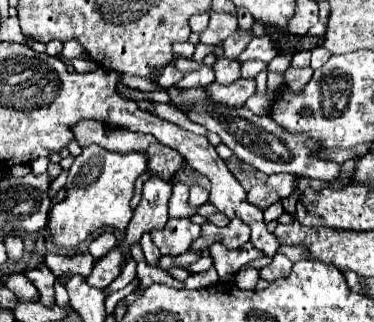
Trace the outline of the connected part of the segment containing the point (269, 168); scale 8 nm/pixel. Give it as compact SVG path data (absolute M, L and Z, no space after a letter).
M190 87L182 91L182 97L178 97L178 101L194 101L194 105L198 105L198 109L194 109L194 113L188 113L186 117L192 123L200 123L204 125L208 131L216 133L222 143L226 147L232 149L232 153L252 165L254 169L266 173L266 175L274 175L274 173L292 173L298 177L310 177L310 179L318 179L324 183L336 181L340 177L340 163L328 161L328 159L320 159L320 151L324 149L322 145L318 145L318 141L314 141L312 137L300 135L300 133L290 133L286 129L282 129L270 115L254 115L250 113L250 109L246 107L238 107L238 109L226 109L224 105L206 105L206 93L202 93L202 87Z

